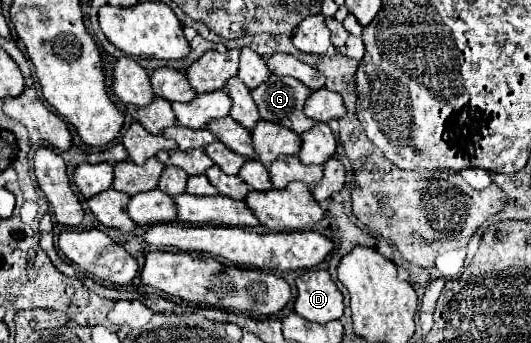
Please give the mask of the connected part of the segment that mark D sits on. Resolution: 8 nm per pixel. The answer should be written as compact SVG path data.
M309 270L295 280L295 312L311 322L337 320L343 314L343 294L327 270Z

